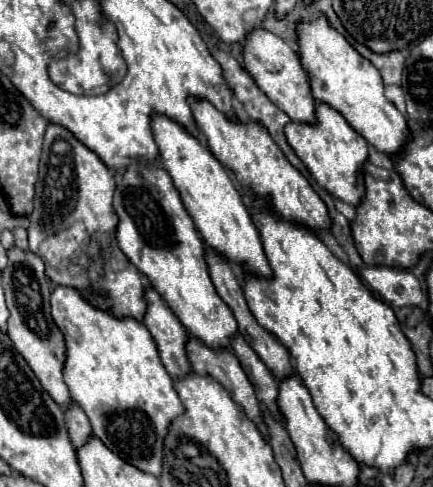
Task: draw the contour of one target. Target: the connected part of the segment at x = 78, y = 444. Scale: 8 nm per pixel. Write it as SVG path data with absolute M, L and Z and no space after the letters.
M72 404L72 408L66 412L66 426L68 426L74 448L82 448L82 444L86 444L94 436L90 428L90 420L78 404Z

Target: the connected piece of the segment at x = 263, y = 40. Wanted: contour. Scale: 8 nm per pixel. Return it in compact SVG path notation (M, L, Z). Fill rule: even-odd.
M254 30L244 42L244 64L254 82L278 108L282 108L292 122L316 124L316 100L310 90L310 78L298 54L278 36L266 30Z

